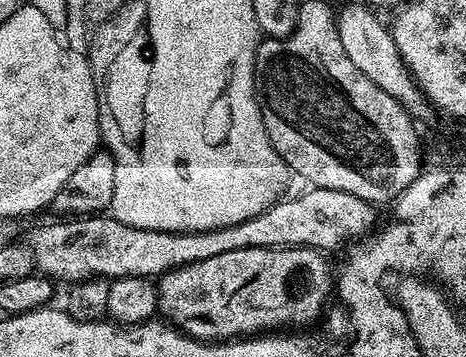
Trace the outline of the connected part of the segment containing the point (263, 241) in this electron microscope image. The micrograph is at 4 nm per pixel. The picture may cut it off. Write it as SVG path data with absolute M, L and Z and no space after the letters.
M312 186L304 190L306 192L298 196L290 195L278 200L263 214L247 218L247 222L219 230L139 230L119 222L112 214L98 214L84 218L63 218L59 224L43 224L33 228L27 243L40 275L48 276L54 282L66 280L66 285L72 286L81 280L94 278L108 278L110 281L128 276L159 278L173 268L182 268L191 262L203 262L203 258L215 258L215 254L227 254L227 250L298 246L318 250L337 248L340 244L360 241L374 231L373 223L377 220L378 209L368 200L355 198L355 194L347 194L347 190Z

